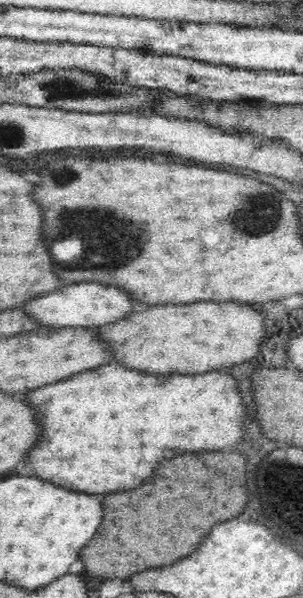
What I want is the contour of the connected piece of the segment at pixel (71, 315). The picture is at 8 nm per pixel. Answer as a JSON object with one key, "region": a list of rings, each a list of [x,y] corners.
{"region":[[[81,282],[77,285],[63,285],[61,289],[55,289],[53,293],[47,293],[43,297],[29,301],[25,305],[25,311],[27,311],[27,316],[31,316],[37,325],[49,326],[50,328],[89,328],[119,321],[131,313],[131,307],[133,307],[133,301],[121,289],[107,287],[101,283]]]}

